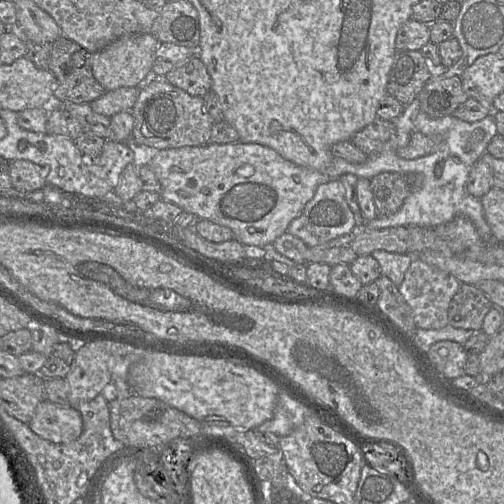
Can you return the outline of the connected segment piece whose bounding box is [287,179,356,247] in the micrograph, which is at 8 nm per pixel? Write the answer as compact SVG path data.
M327 179L317 187L301 215L289 224L287 232L301 239L308 247L313 247L348 234L355 226L355 217L346 202L340 179Z

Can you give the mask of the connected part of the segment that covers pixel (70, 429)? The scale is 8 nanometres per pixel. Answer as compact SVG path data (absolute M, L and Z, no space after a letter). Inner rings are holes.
M43 399L37 405L28 425L43 439L64 444L76 440L81 435L83 418L71 404L57 404Z

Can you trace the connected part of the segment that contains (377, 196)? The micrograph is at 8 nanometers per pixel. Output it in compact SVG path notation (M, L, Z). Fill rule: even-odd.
M383 172L371 179L377 214L388 217L399 211L404 201L423 185L420 173Z

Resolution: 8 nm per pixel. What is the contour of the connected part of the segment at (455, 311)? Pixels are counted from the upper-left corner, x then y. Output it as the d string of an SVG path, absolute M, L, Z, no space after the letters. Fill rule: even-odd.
M461 284L448 308L448 324L454 328L481 331L493 303L476 285Z

